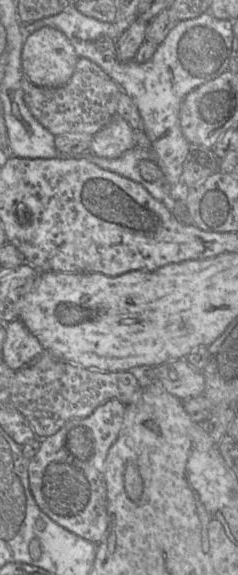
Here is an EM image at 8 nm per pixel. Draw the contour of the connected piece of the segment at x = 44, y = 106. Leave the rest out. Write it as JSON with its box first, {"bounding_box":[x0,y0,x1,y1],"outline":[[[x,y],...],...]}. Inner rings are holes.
{"bounding_box":[21,58,121,136],"outline":[[[79,58],[69,82],[58,88],[43,88],[31,83],[25,76],[21,82],[23,98],[33,117],[52,135],[90,135],[95,136],[117,115],[121,87],[98,65],[87,58]]]}

